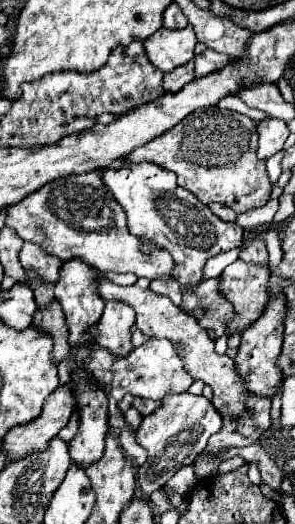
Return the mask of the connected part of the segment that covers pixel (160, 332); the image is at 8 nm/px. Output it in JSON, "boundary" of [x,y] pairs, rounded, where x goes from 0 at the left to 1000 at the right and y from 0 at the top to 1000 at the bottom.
{"boundary":[[[339,523],[339,550],[332,561],[346,565],[346,573],[400,573],[400,576],[427,576],[461,592],[461,622],[468,630],[481,630],[495,641],[508,645],[569,645],[576,653],[597,656],[617,687],[624,687],[624,702],[631,710],[644,710],[644,718],[658,725],[685,725],[692,733],[705,733],[725,744],[725,779],[753,790],[753,794],[786,794],[814,805],[807,824],[827,832],[847,832],[861,824],[861,805],[847,786],[827,782],[827,767],[841,763],[841,744],[820,729],[820,721],[800,714],[793,706],[793,687],[780,679],[739,679],[725,672],[725,649],[705,641],[705,634],[692,626],[678,626],[678,618],[664,615],[658,603],[617,595],[569,565],[542,565],[522,561],[515,553],[481,553],[468,546],[400,546],[380,542],[353,523]]]}

